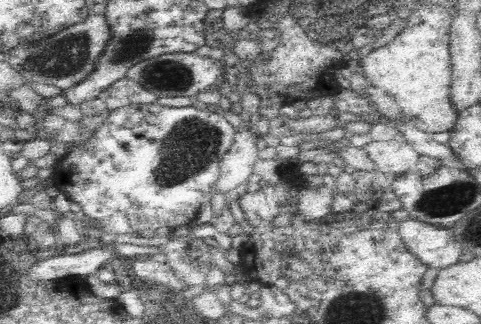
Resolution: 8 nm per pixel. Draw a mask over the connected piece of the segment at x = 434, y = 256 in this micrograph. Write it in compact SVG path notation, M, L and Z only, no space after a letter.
M405 219L399 225L403 243L426 266L441 270L461 261L465 249L455 239L452 228L443 228L417 219Z

